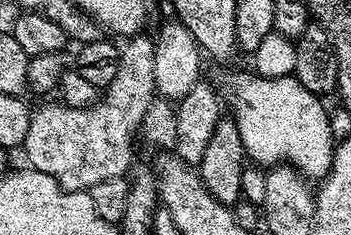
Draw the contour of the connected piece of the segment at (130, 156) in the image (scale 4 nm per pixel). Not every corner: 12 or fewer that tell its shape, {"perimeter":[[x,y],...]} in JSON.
{"perimeter":[[156,41],[121,46],[95,105],[31,112],[29,168],[83,191],[126,177]]}

